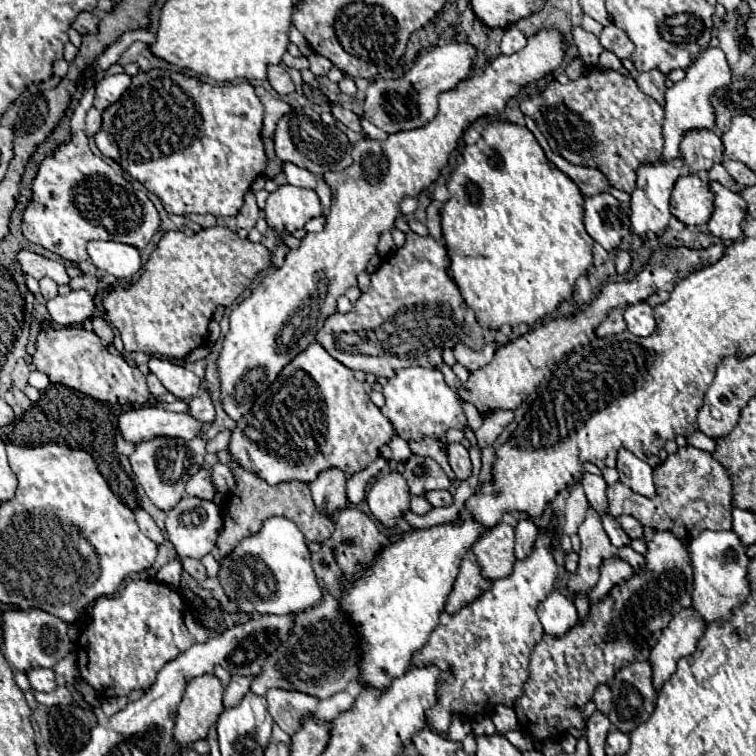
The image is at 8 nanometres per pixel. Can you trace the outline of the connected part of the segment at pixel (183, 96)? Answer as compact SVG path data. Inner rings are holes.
M148 70L138 72L132 78L130 88L118 102L104 110L102 128L94 136L98 150L120 164L134 180L146 190L156 194L166 212L170 214L214 214L236 216L242 208L244 194L256 176L264 172L266 152L262 144L262 114L264 106L254 94L248 82L214 86L198 78L172 72L172 70Z

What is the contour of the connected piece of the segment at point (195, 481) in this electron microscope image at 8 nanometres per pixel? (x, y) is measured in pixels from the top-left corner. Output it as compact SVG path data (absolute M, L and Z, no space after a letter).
M200 468L196 474L192 475L192 480L190 480L190 492L192 494L202 494L204 496L198 496L202 500L212 500L214 494L218 492L214 482L212 482L212 472L206 470L206 468Z

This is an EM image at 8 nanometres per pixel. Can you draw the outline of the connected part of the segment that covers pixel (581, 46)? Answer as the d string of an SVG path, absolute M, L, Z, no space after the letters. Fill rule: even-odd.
M580 26L572 28L572 40L574 40L574 44L576 44L582 60L588 66L598 66L598 56L604 52L600 40L594 34L590 34L584 28L580 28Z

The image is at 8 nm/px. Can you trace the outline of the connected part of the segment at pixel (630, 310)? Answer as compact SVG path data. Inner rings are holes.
M632 304L624 312L624 320L628 324L628 330L636 336L650 336L654 332L654 310L646 304Z

